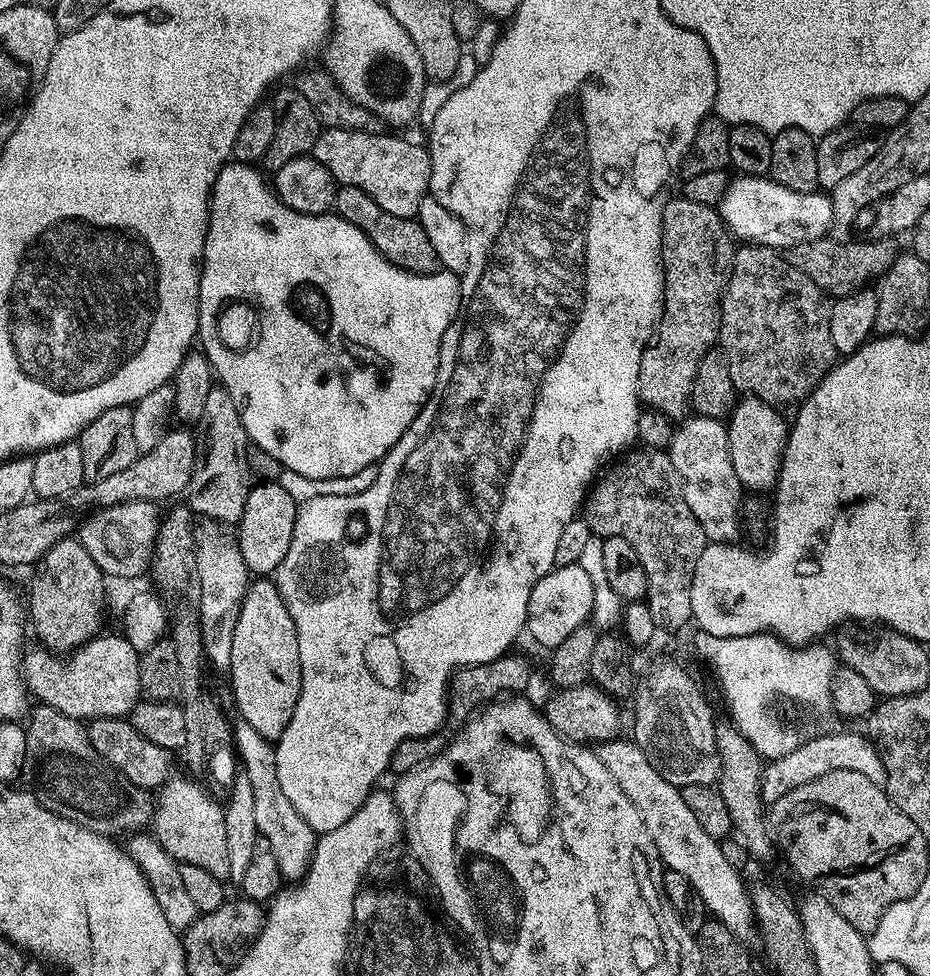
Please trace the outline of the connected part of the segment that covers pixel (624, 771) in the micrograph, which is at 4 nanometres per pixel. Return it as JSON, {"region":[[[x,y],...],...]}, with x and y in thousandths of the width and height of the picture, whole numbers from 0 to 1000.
{"region":[[[663,756],[644,763],[643,774],[647,785],[656,789],[656,797],[669,805],[669,814],[682,822],[682,830],[690,834],[690,842],[695,842],[695,850],[703,863],[710,876],[710,883],[719,893],[733,895],[742,908],[755,920],[760,938],[771,943],[789,961],[798,965],[814,962],[815,952],[812,932],[809,930],[806,910],[800,907],[797,890],[785,887],[774,870],[774,862],[763,859],[755,846],[751,846],[751,838],[738,822],[733,822],[731,808],[716,801],[703,785],[699,785],[699,777],[690,773],[690,768],[682,760]]]}

